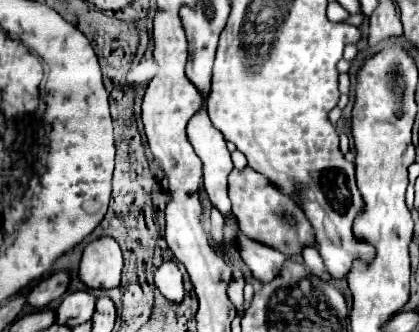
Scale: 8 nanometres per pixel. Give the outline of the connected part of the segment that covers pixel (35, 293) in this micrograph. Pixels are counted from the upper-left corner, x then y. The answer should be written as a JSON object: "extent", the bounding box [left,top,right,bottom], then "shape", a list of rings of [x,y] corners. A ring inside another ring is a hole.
{"extent":[26,271,68,309],"shape":[[[60,271],[60,273],[54,273],[50,275],[48,279],[40,279],[26,295],[26,305],[30,307],[36,307],[36,309],[44,309],[48,307],[50,303],[58,301],[64,291],[68,287],[68,273],[66,271]]]}

